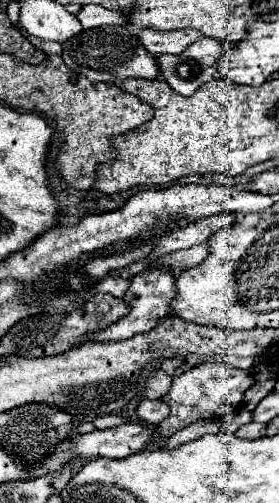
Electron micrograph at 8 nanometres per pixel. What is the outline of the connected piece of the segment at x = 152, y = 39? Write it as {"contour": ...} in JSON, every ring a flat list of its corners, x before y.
{"contour":[[147,27,139,33,141,45,153,55,161,55,161,53,175,53,177,55,177,53,185,51,189,45,193,45,199,39,203,39,203,35,195,29,155,31,155,29]]}

